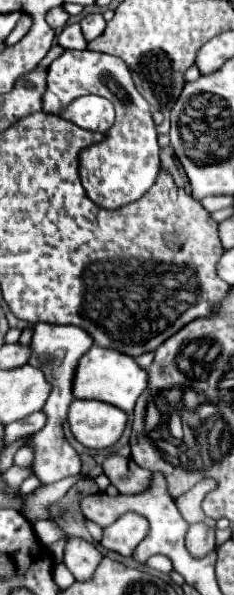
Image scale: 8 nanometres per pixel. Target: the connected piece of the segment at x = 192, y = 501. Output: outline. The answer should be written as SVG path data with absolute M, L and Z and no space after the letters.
M201 479L201 481L195 485L195 489L191 489L187 495L183 495L183 497L179 497L179 499L175 501L175 503L179 505L179 511L183 513L183 517L185 517L189 523L205 523L207 527L215 529L215 521L209 519L209 517L205 517L205 513L203 513L203 509L201 509L203 497L207 495L207 491L211 491L211 489L215 489L215 487L217 487L217 481L213 481L213 479L209 479L209 481Z

